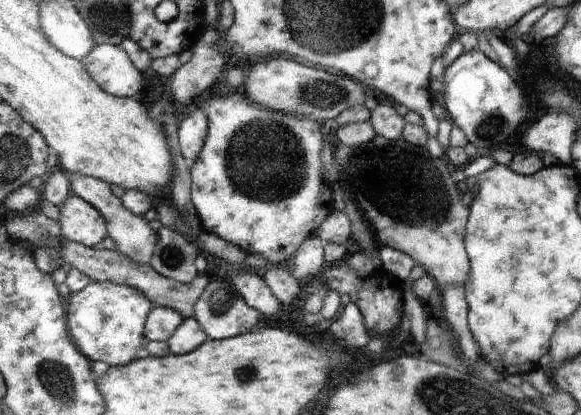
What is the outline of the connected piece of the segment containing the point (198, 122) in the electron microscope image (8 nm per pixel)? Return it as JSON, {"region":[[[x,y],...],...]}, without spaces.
{"region":[[[197,109],[189,115],[178,124],[178,143],[182,155],[187,160],[196,161],[204,148],[208,133],[208,117],[203,109]]]}

